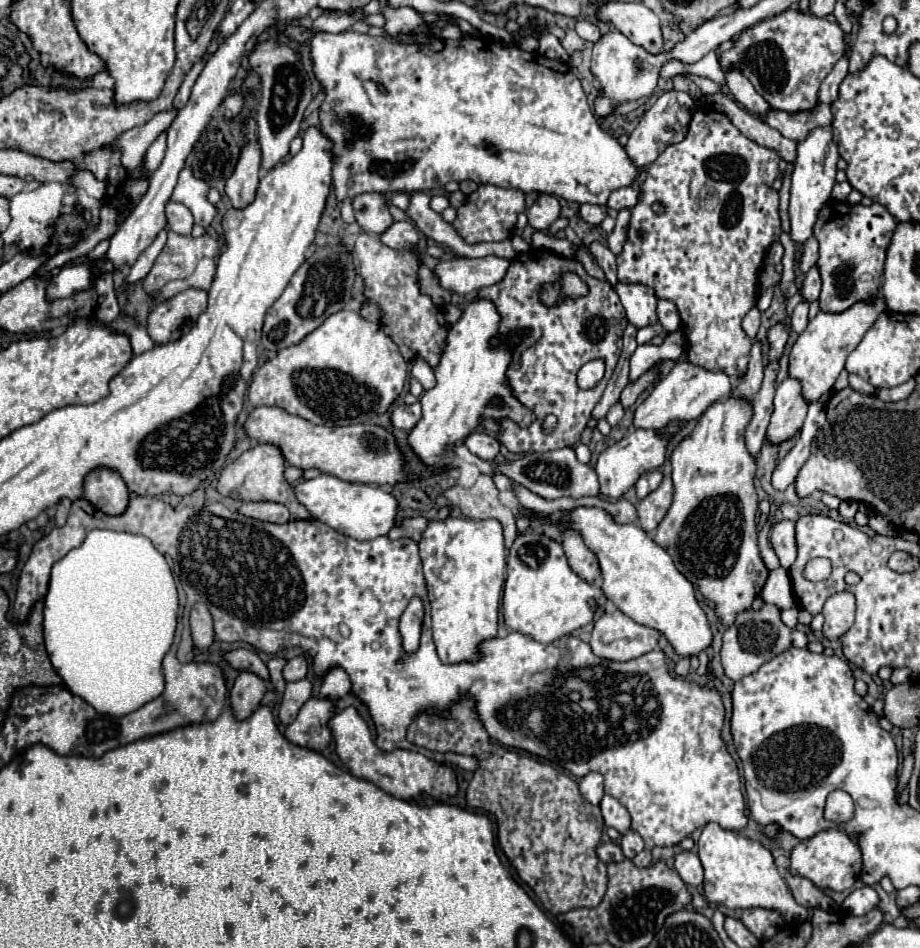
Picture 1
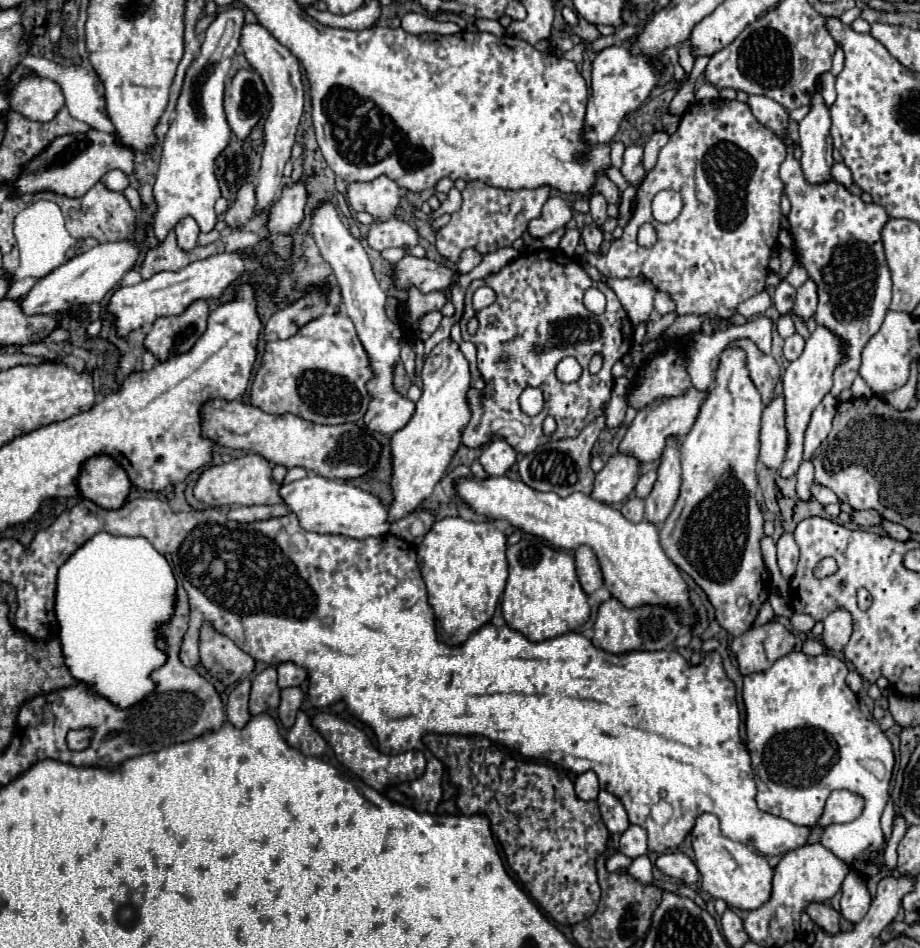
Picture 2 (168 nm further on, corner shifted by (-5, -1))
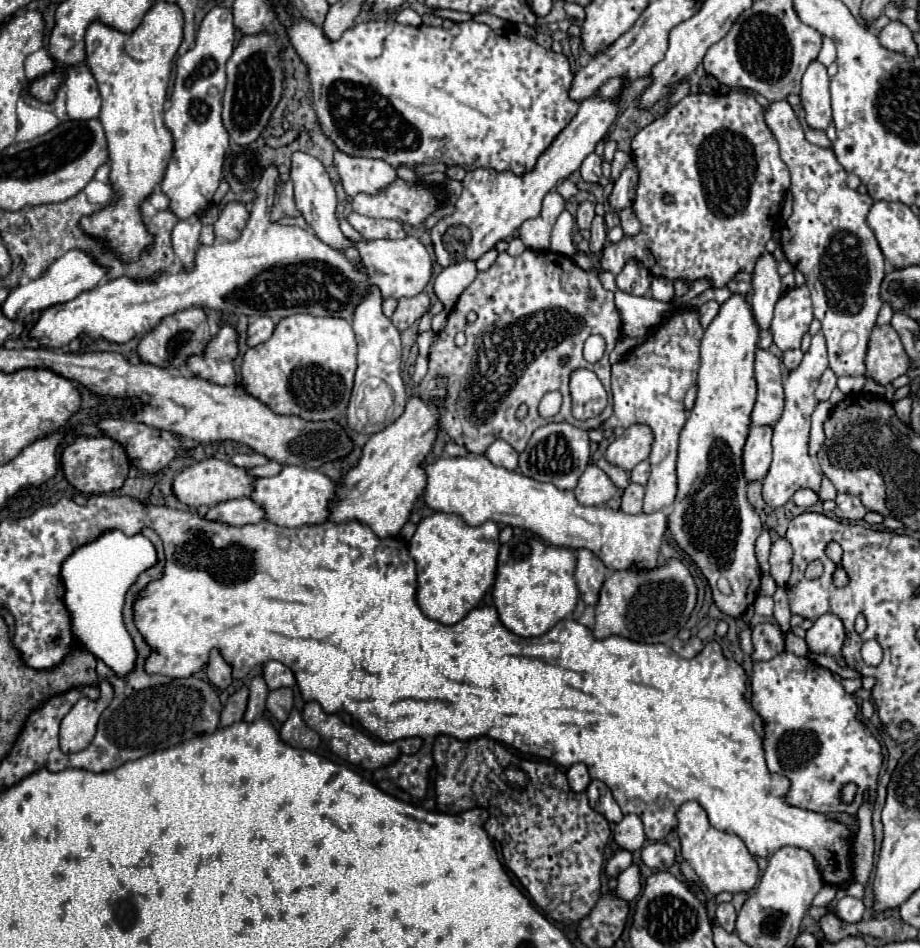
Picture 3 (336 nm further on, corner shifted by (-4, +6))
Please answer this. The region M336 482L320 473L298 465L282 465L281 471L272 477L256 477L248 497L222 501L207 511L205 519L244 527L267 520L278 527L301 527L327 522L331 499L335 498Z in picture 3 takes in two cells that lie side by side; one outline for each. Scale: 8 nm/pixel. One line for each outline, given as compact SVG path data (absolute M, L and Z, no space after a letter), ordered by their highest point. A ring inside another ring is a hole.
M282 465L281 471L272 477L256 477L248 498L263 508L264 520L278 527L301 527L327 522L331 499L335 498L336 482L320 473L298 465Z
M242 497L231 499L231 501L222 501L214 505L207 511L204 518L232 525L232 527L244 527L264 520L264 511L251 498Z

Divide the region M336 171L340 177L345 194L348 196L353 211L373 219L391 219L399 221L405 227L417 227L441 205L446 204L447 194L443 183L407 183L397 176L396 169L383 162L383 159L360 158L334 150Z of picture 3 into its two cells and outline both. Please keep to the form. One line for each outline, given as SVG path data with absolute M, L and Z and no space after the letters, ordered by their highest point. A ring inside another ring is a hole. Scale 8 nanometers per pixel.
M334 150L336 171L345 194L352 199L357 194L377 194L396 179L396 169L383 159L360 158Z
M396 176L396 179L391 181L387 187L379 191L377 194L357 194L352 199L349 199L353 205L353 211L363 215L364 217L372 217L373 219L391 219L399 221L405 227L417 227L430 215L433 215L441 205L446 204L447 194L443 183L407 183L403 179Z

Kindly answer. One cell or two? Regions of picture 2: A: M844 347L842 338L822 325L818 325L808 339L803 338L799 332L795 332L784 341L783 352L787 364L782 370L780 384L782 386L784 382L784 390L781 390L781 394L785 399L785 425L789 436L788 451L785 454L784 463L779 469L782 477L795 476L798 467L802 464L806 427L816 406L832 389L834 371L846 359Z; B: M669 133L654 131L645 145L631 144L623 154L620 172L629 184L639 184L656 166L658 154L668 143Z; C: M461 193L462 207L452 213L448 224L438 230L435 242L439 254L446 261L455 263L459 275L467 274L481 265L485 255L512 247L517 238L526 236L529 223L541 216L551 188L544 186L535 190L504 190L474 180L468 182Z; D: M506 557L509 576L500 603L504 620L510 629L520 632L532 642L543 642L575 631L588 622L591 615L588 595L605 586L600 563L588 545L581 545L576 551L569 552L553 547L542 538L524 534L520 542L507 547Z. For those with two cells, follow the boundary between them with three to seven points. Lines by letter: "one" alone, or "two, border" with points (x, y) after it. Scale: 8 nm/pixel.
A: two, border (805, 339), (802, 351), (797, 357), (787, 363)
B: two, border (645, 145), (642, 157), (642, 167), (645, 174)
C: two, border (483, 256), (475, 248), (465, 248), (460, 253), (457, 263)
D: two, border (572, 552), (576, 575), (583, 591), (587, 595)

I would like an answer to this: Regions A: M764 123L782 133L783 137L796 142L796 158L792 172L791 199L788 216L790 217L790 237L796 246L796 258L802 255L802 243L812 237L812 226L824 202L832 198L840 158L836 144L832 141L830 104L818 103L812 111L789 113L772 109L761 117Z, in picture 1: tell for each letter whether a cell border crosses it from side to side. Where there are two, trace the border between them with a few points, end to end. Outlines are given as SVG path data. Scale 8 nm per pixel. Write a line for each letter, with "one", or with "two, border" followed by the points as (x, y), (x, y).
A: two, border (828, 127), (816, 125), (796, 142)

